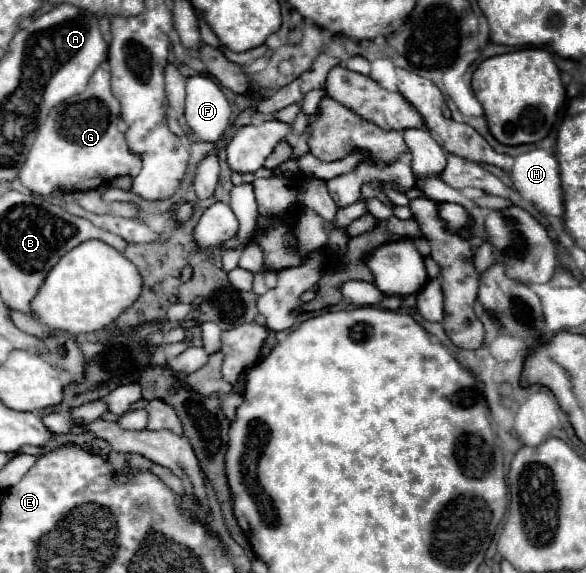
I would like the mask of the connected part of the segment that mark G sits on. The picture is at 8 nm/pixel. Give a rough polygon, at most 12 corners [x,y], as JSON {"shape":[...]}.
{"shape":[[110,66],[48,114],[16,180],[34,194],[136,176]]}

